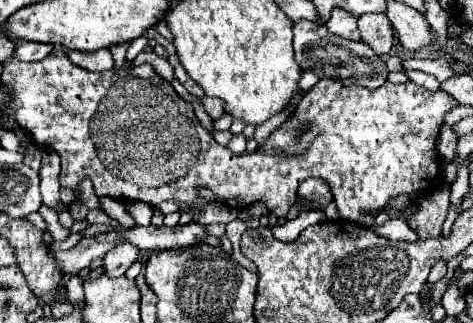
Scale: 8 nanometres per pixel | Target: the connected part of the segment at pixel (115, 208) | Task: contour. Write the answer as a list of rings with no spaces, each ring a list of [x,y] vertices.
[[[102,197],[100,202],[101,209],[111,218],[118,220],[121,225],[128,227],[128,229],[136,226],[133,217],[128,213],[122,201]]]

